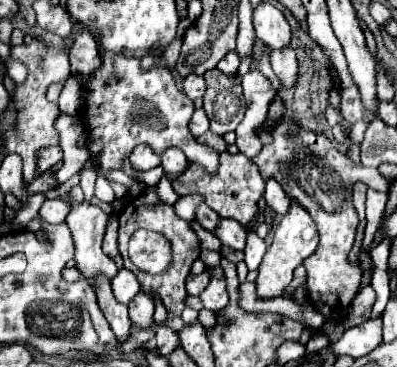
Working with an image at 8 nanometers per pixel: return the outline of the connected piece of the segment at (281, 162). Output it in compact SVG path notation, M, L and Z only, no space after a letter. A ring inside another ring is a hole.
M290 119L278 121L272 129L272 137L274 143L262 147L262 151L254 157L254 163L264 179L274 177L284 187L286 195L296 199L314 219L320 233L320 245L304 263L308 271L306 289L310 301L318 307L318 313L324 319L342 319L348 315L350 303L360 291L362 279L360 267L348 261L358 227L358 215L352 205L352 185L360 179L368 179L366 175L380 179L380 173L378 169L354 165L344 153L334 149L334 143L326 135L304 131Z

